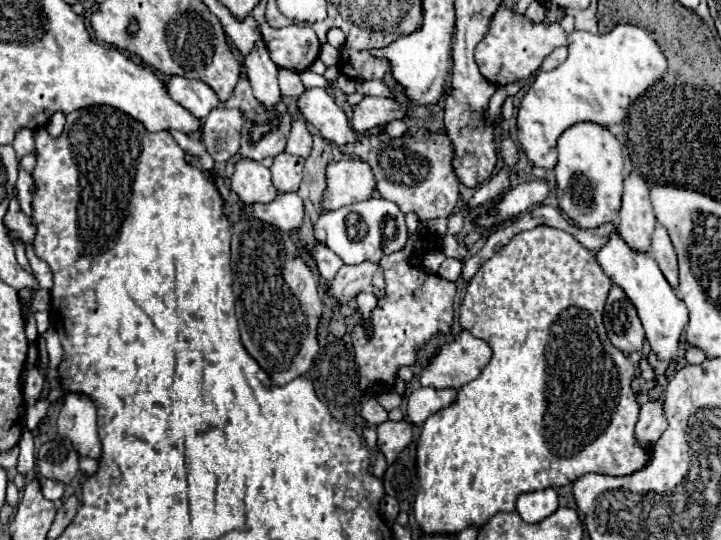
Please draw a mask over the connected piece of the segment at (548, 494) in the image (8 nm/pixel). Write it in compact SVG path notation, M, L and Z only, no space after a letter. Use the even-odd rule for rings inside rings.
M554 488L522 494L516 502L516 510L524 522L540 522L558 510L558 494Z

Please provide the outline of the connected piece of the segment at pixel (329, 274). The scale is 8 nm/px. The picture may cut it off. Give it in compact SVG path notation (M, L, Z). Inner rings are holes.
M316 244L316 248L314 248L314 258L316 258L316 266L318 266L320 274L322 274L328 282L334 280L338 268L344 264L344 262L342 262L330 248L326 248L324 244Z

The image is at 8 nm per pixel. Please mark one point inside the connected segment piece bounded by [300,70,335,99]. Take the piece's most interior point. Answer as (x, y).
(310, 79)

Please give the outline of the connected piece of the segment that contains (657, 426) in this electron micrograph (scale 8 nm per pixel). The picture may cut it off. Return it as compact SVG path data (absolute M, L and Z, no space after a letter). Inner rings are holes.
M650 400L640 408L640 416L636 422L636 442L646 448L652 442L656 442L662 432L666 430L666 418L664 418L664 410L662 404L658 400Z

